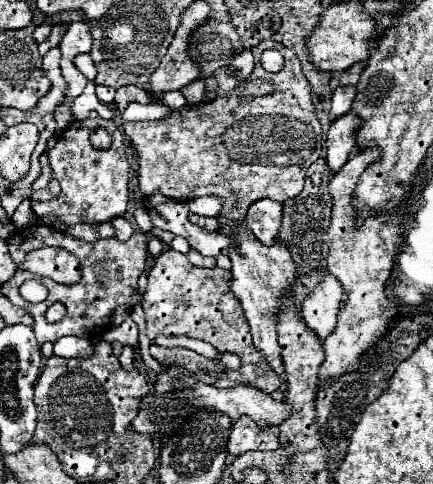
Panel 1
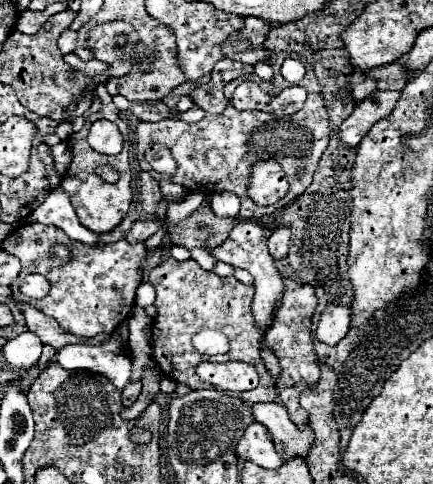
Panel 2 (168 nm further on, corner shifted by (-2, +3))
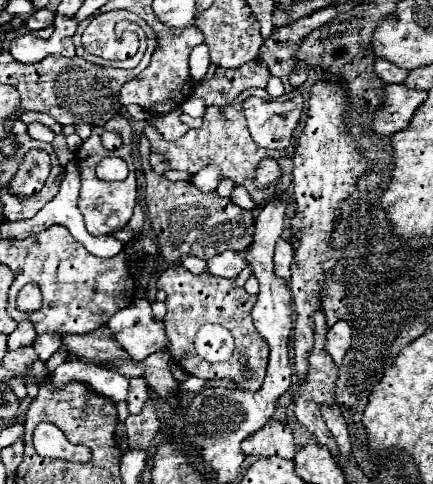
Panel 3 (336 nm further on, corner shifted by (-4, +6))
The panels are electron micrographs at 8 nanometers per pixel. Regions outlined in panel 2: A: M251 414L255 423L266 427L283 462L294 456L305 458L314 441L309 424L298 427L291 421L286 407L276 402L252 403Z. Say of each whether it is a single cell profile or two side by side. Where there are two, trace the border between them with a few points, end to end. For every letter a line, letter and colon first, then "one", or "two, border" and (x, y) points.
A: one

